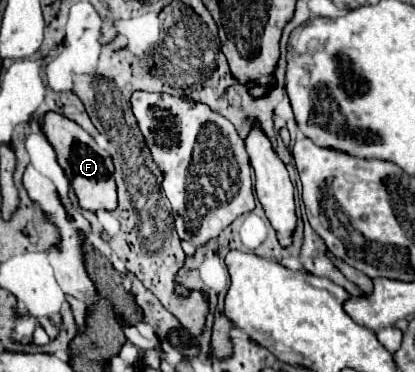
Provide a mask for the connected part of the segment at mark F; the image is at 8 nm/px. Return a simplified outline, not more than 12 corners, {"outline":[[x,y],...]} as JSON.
{"outline":[[46,113],[44,133],[80,207],[116,209],[114,163],[78,123]]}

